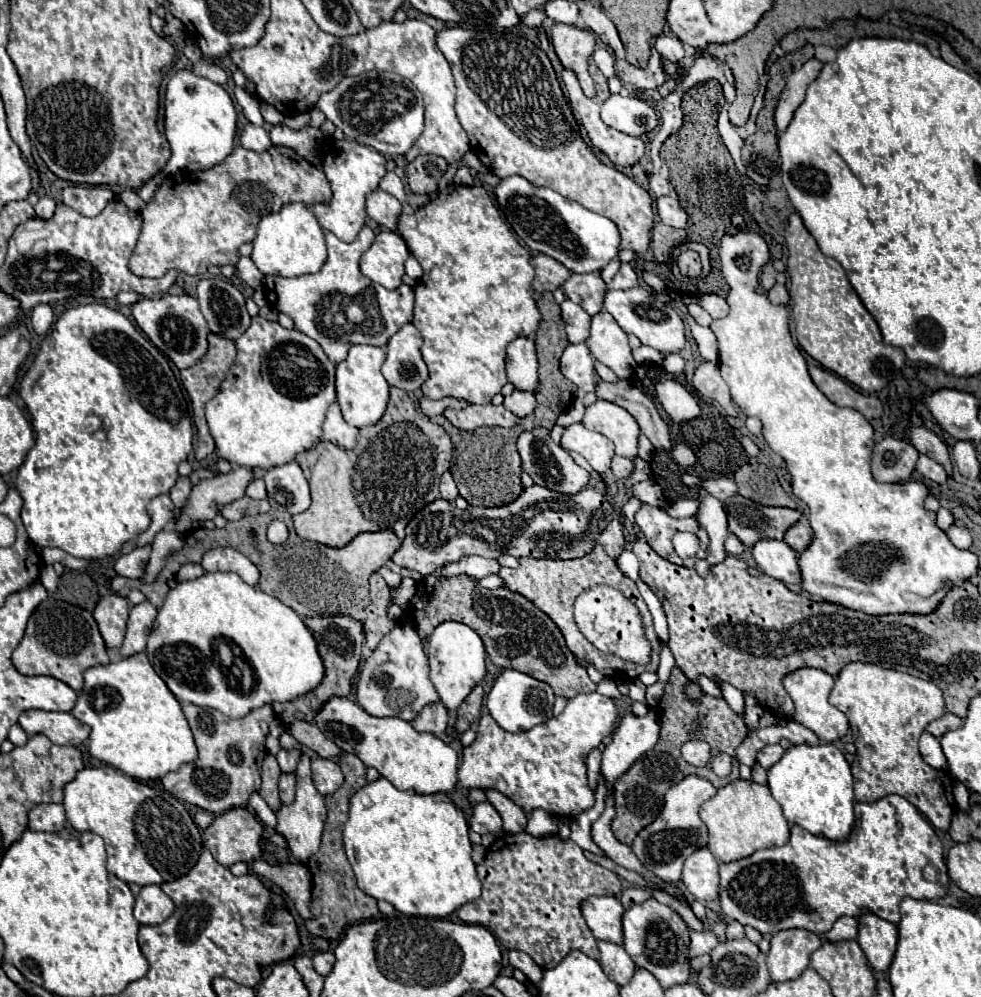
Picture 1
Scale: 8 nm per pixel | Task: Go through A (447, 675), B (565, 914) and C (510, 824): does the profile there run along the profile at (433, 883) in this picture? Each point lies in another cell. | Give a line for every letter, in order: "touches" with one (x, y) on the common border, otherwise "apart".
A: apart
B: touches (478, 896)
C: apart

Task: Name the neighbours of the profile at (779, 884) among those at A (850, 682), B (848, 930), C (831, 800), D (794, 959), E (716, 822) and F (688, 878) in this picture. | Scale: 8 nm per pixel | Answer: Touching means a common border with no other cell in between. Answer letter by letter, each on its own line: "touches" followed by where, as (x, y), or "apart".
A: touches (904, 799)
B: touches (837, 919)
C: touches (826, 837)
D: touches (797, 928)
E: touches (760, 849)
F: touches (719, 880)

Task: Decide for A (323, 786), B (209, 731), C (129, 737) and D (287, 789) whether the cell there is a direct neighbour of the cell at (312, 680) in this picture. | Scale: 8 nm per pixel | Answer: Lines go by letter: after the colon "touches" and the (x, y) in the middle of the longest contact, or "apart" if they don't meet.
A: apart
B: touches (224, 713)
C: touches (161, 678)
D: apart

